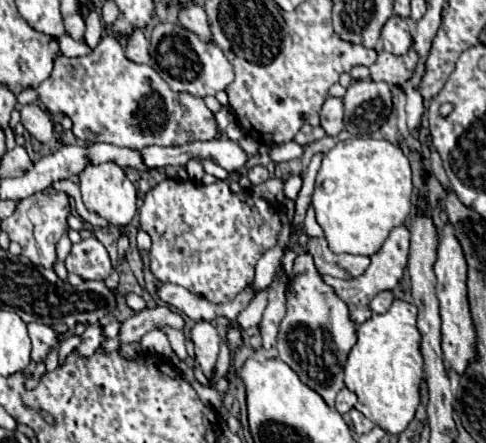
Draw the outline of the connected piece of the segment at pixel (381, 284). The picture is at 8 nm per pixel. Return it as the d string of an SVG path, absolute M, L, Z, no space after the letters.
M405 225L395 227L389 237L385 239L385 243L381 245L381 249L377 253L371 255L371 265L367 267L367 271L361 277L349 279L349 281L341 281L329 275L323 275L323 281L335 289L335 293L347 303L347 305L355 305L355 307L367 307L369 301L381 293L381 291L391 291L397 287L397 283L401 281L405 267L407 267L407 253L409 253L409 231Z

